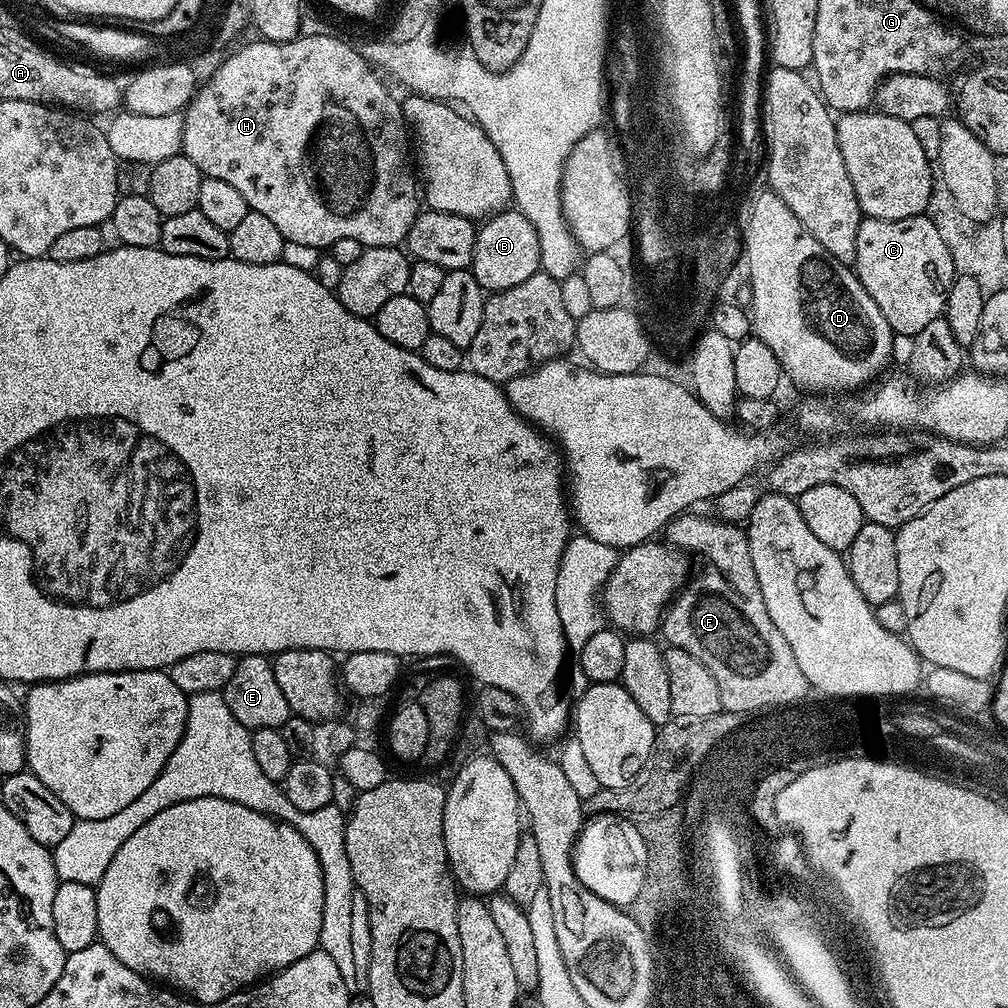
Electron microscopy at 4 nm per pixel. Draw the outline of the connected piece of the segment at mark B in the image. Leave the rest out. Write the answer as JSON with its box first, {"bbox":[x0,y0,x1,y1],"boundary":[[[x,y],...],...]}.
{"bbox":[470,210,541,294],"boundary":[[[505,210],[487,217],[476,229],[470,270],[478,286],[488,294],[510,290],[510,286],[518,286],[518,282],[526,282],[526,278],[541,271],[538,230],[530,226],[530,218],[518,210]]]}

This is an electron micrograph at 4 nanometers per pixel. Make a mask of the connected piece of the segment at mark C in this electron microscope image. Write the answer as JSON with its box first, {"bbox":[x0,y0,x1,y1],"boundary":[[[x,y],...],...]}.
{"bbox":[854,214,957,338],"boundary":[[[925,214],[894,221],[861,219],[854,271],[893,333],[905,338],[916,336],[929,322],[941,319],[948,291],[957,278],[950,250]]]}

